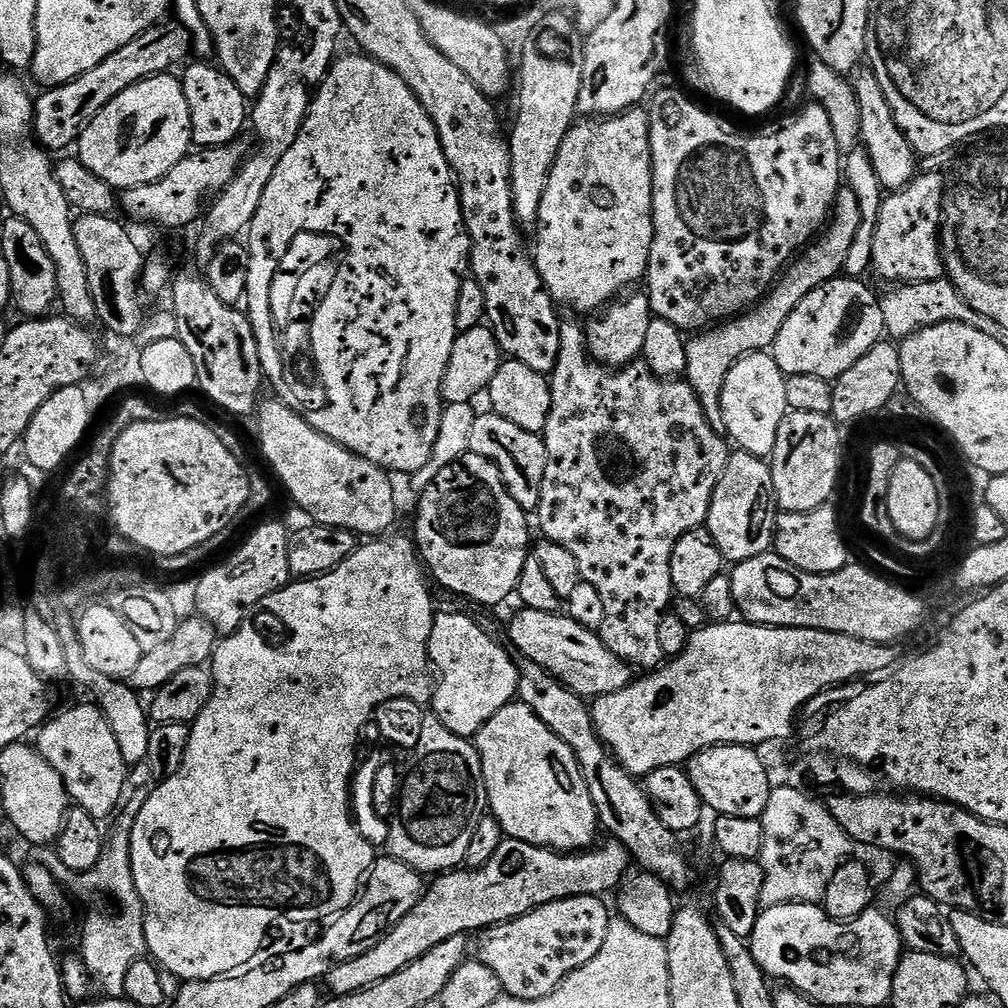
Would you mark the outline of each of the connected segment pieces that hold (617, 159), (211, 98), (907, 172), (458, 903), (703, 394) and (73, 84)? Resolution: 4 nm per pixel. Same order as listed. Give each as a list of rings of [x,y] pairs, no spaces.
[[[629,110],[618,116],[588,118],[583,122],[572,125],[550,170],[534,228],[534,263],[557,305],[573,304],[580,312],[595,313],[636,286],[631,284],[645,279],[654,242],[654,182],[647,111]]]
[[[212,62],[192,63],[183,69],[185,72],[184,76],[182,75],[182,83],[186,102],[190,106],[193,145],[197,149],[217,148],[239,141],[240,131],[243,130],[244,124],[246,128],[250,120],[249,101],[242,94],[242,90],[234,86],[234,78],[225,74],[223,68]]]
[[[871,70],[857,71],[851,81],[851,86],[857,98],[861,123],[859,143],[867,152],[874,166],[874,174],[878,174],[880,179],[880,185],[889,193],[898,192],[917,177],[918,153],[912,149],[910,142],[902,134],[898,122],[894,122],[894,110],[890,110],[890,102],[886,102],[886,94],[882,90],[882,85]]]
[[[506,838],[498,850],[494,850],[494,858],[490,858],[486,866],[449,870],[437,875],[433,879],[436,881],[427,885],[418,906],[414,906],[402,922],[391,928],[374,950],[366,950],[366,954],[350,962],[342,962],[326,977],[327,991],[332,996],[345,996],[374,986],[382,982],[382,978],[390,978],[390,974],[398,974],[398,970],[422,958],[426,950],[434,950],[434,946],[444,944],[446,938],[479,933],[495,924],[518,918],[538,906],[566,898],[603,897],[604,892],[615,893],[629,875],[630,857],[626,846],[614,838],[605,841],[605,844],[597,843],[579,852],[554,852],[550,848]]]
[[[846,186],[836,195],[836,207],[823,229],[822,235],[795,257],[794,263],[772,285],[767,296],[754,308],[733,316],[723,324],[715,325],[693,335],[686,346],[686,377],[689,386],[698,394],[698,402],[704,408],[706,418],[715,432],[726,433],[726,422],[720,405],[722,386],[726,374],[730,374],[733,364],[751,352],[768,352],[778,338],[778,330],[790,318],[790,314],[818,286],[827,280],[835,280],[841,275],[850,242],[860,225],[860,211],[854,194]]]
[[[161,22],[155,28],[146,30],[141,36],[134,38],[134,42],[126,42],[122,50],[114,50],[110,58],[98,62],[94,70],[56,88],[41,91],[41,96],[37,95],[34,100],[35,139],[41,148],[52,154],[70,147],[71,144],[73,147],[89,122],[111,100],[118,98],[122,90],[148,79],[149,76],[171,73],[175,64],[183,65],[189,59],[191,50],[192,36],[181,24]]]

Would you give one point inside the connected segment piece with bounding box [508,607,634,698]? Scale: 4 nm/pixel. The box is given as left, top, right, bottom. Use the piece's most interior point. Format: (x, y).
(576, 657)

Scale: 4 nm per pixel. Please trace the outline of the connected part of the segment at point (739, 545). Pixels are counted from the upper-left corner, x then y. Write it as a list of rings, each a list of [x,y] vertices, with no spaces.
[[[733,451],[714,490],[706,521],[707,530],[714,542],[718,542],[718,550],[722,550],[725,561],[735,566],[746,558],[769,551],[776,538],[777,515],[776,491],[769,461],[749,452]]]

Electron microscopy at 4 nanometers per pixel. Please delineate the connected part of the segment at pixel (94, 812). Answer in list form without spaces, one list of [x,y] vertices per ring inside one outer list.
[[[85,702],[58,712],[40,725],[34,736],[34,747],[50,766],[54,766],[54,770],[58,770],[69,801],[96,820],[103,821],[104,816],[111,817],[125,799],[124,783],[128,780],[130,765],[122,758],[122,750],[118,750],[114,730],[110,730],[95,704]]]

